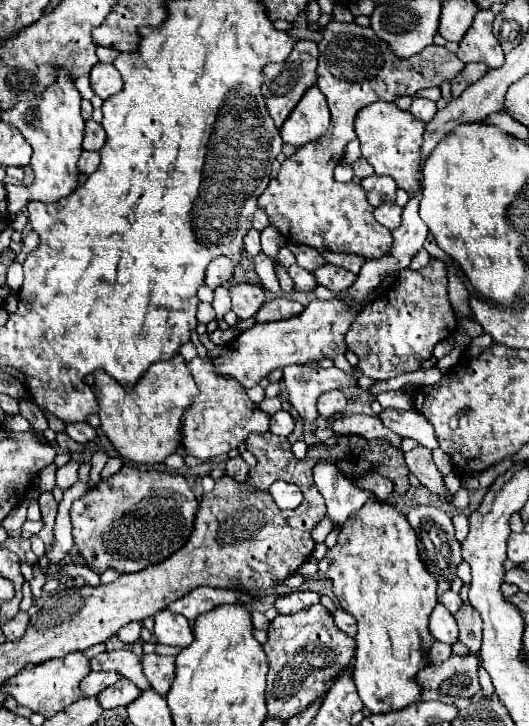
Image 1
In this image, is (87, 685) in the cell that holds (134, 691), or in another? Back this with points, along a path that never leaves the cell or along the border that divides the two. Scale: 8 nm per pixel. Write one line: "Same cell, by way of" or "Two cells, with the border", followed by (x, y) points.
Two cells, with the border (96, 697), (102, 690), (113, 686), (123, 677)

